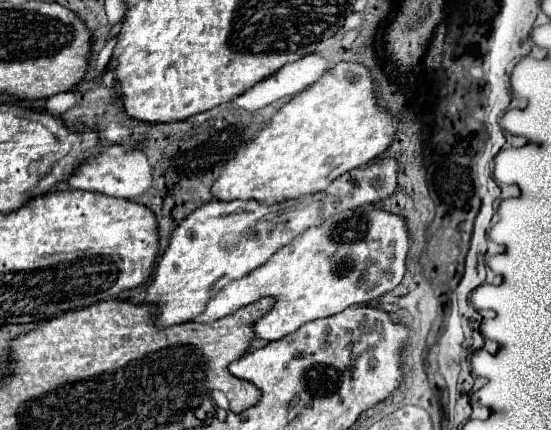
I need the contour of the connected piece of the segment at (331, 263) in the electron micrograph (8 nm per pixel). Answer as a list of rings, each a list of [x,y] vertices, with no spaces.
[[[381,206],[345,210],[327,218],[321,226],[305,230],[245,278],[229,282],[225,290],[211,298],[195,322],[213,322],[263,296],[273,296],[277,300],[273,310],[257,320],[253,328],[257,338],[273,342],[311,320],[339,314],[347,306],[371,302],[397,288],[405,274],[407,250],[409,230],[403,216],[391,214]]]

